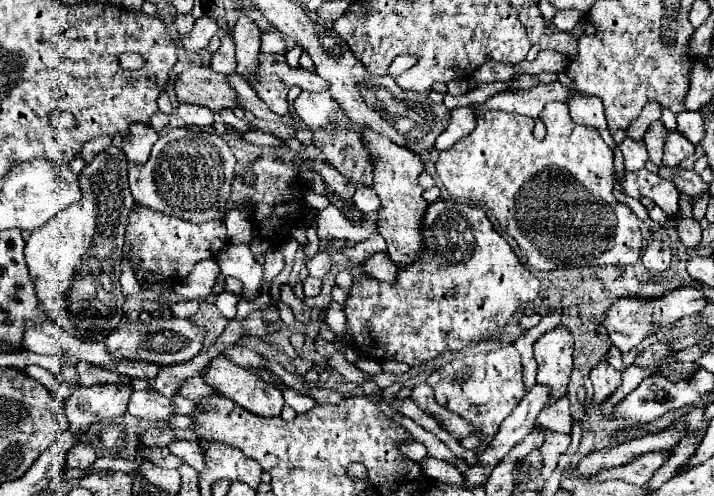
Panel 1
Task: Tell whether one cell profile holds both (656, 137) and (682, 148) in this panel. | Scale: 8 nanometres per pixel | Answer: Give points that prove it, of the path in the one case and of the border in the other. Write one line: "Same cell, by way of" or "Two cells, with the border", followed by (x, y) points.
Two cells, with the border (663, 165), (664, 146), (666, 143), (666, 138), (668, 137), (669, 133)

